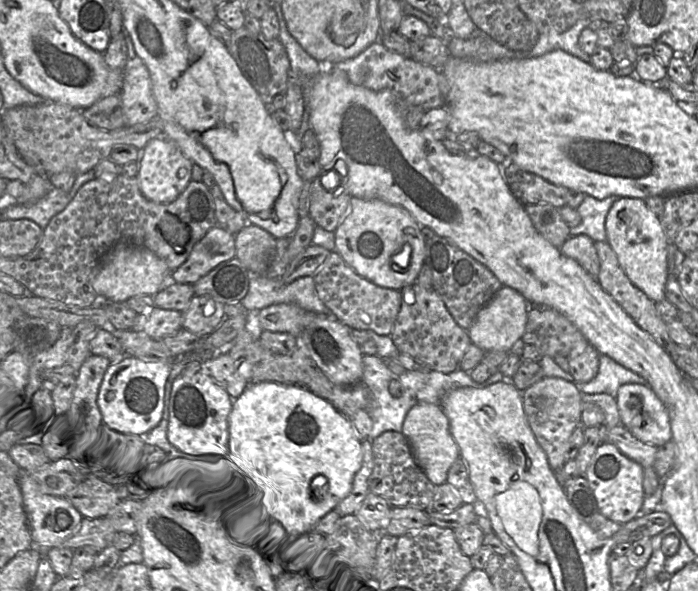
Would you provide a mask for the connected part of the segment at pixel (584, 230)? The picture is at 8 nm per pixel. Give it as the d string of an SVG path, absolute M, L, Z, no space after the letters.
M586 195L582 203L577 207L581 216L581 222L570 229L570 236L585 234L596 241L607 241L605 222L612 204L621 196L609 196L597 199Z

